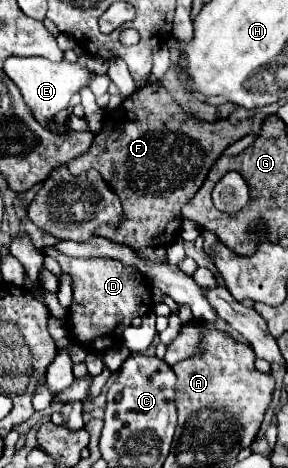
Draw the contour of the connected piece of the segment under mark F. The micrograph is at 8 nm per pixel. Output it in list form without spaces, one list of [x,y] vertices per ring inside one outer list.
[[[148,83],[134,91],[130,97],[122,101],[122,105],[114,111],[106,111],[104,115],[104,125],[102,131],[94,137],[94,145],[90,147],[88,153],[84,153],[80,159],[74,159],[68,163],[68,171],[72,175],[80,173],[80,169],[96,169],[102,179],[112,187],[112,191],[120,197],[122,209],[124,209],[124,221],[120,229],[112,227],[100,227],[96,229],[96,235],[114,239],[116,243],[132,247],[132,251],[142,253],[158,243],[168,243],[166,235],[170,233],[170,223],[172,223],[172,241],[178,239],[180,229],[182,229],[182,215],[180,209],[184,203],[188,203],[196,191],[202,187],[210,167],[216,163],[216,159],[222,155],[226,147],[236,143],[248,133],[256,133],[260,129],[262,119],[252,117],[250,109],[238,107],[228,119],[222,121],[204,121],[198,119],[186,111],[172,99],[172,95],[166,91],[162,83]]]

